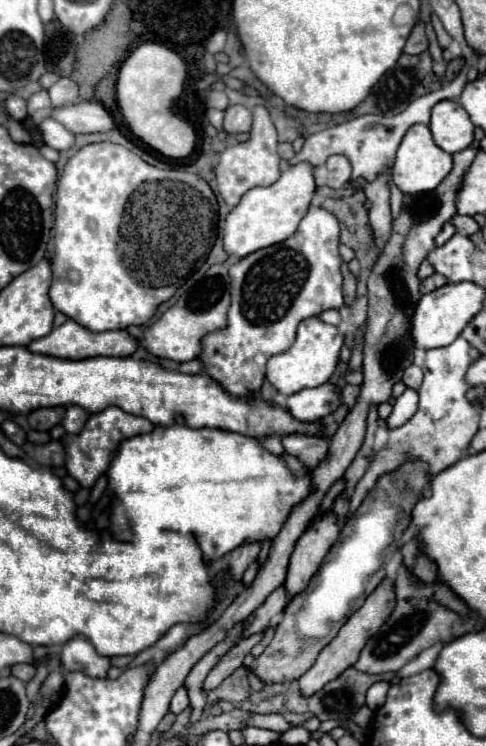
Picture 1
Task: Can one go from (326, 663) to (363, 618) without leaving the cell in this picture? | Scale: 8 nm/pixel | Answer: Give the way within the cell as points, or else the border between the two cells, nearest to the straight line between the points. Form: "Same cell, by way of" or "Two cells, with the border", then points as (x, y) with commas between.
Same cell, by way of (350, 645)

